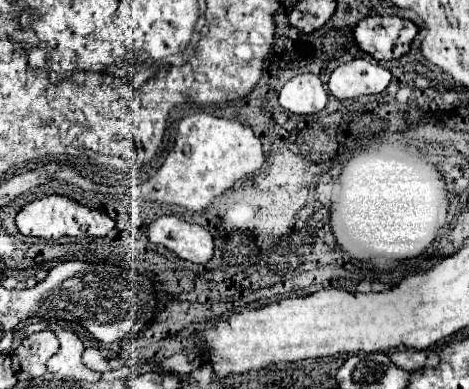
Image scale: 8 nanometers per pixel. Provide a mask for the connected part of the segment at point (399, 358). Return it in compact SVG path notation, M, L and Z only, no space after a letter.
M402 350L402 352L394 352L390 356L390 360L394 362L394 366L402 368L402 370L420 370L420 368L434 368L440 358L434 350L424 350L424 352L416 352L416 350Z

